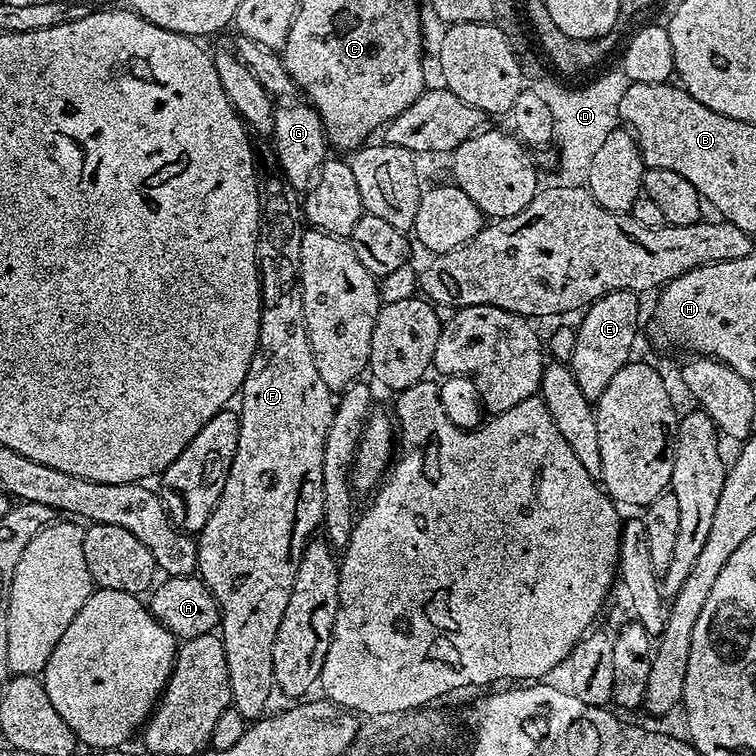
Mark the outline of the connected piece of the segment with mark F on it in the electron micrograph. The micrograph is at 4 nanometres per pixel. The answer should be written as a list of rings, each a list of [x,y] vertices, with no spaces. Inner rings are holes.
[[[279,171],[263,173],[260,185],[260,237],[256,239],[256,262],[260,274],[260,329],[258,330],[258,346],[254,350],[254,358],[250,358],[250,370],[246,370],[246,378],[238,393],[238,450],[234,450],[234,462],[228,471],[226,482],[222,486],[222,494],[206,522],[206,526],[198,533],[196,540],[196,572],[205,586],[214,594],[216,605],[220,607],[220,626],[218,635],[224,641],[226,650],[226,670],[230,674],[231,707],[246,722],[255,722],[269,711],[268,699],[274,693],[274,638],[278,634],[278,622],[282,622],[282,614],[286,614],[286,602],[290,602],[290,590],[294,586],[294,574],[298,574],[298,562],[302,558],[308,541],[313,539],[312,532],[321,527],[324,519],[322,510],[322,454],[326,446],[326,434],[332,421],[334,411],[334,393],[322,382],[318,374],[318,366],[314,366],[314,354],[310,350],[308,331],[304,325],[304,299],[300,289],[300,235],[302,232],[302,200],[297,189],[289,184],[287,178]]]

